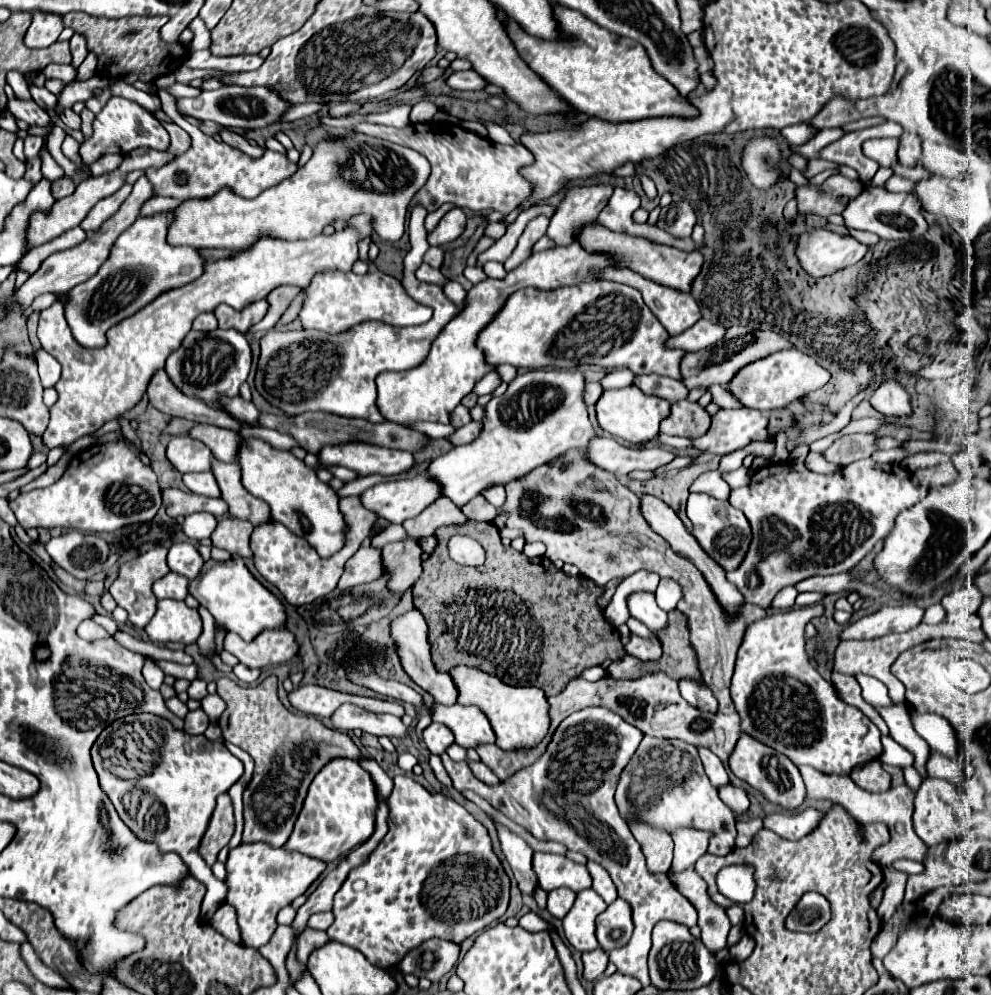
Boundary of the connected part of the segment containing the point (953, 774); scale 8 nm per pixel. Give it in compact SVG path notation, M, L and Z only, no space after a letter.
M931 752L931 758L927 762L927 774L929 778L943 778L943 780L965 780L963 768L959 764L953 764L949 758L943 758L935 752Z

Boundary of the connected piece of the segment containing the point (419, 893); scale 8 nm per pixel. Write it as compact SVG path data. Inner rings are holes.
M403 774L393 778L393 790L385 802L389 806L389 832L371 858L351 870L347 882L335 894L335 922L327 928L331 940L357 948L369 962L381 968L399 964L403 954L435 936L463 942L467 936L503 916L509 904L509 878L491 848L489 834L461 804L425 790Z

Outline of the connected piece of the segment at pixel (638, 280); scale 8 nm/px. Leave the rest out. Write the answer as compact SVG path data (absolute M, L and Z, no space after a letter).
M609 270L603 274L603 280L613 280L637 288L649 310L657 316L657 320L671 336L685 332L701 318L699 306L689 294L659 286L633 270Z

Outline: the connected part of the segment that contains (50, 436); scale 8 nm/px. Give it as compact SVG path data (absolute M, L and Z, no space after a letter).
M355 214L347 220L347 228L333 232L331 236L313 236L307 240L281 240L271 236L261 236L251 248L239 254L215 262L203 264L203 274L175 290L159 294L137 314L125 318L107 332L105 348L83 348L71 336L65 322L63 306L55 302L45 308L39 318L37 338L61 366L63 374L55 384L57 402L51 406L51 420L43 432L43 440L49 448L69 446L77 438L95 432L105 422L133 408L145 394L147 382L155 370L165 366L167 354L179 348L179 342L191 330L191 322L201 312L213 312L217 304L225 302L235 310L265 298L277 286L297 286L307 288L315 274L325 270L351 270L357 260L357 238L373 234L369 214Z

